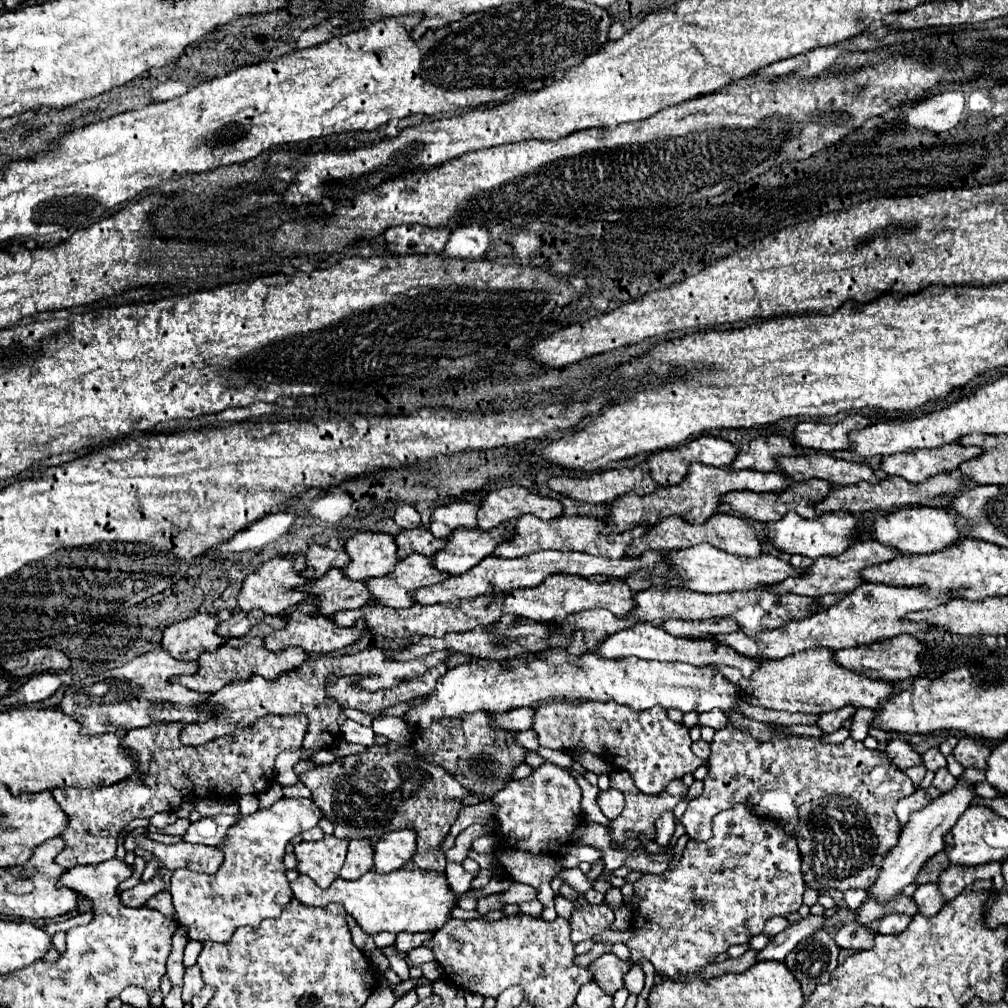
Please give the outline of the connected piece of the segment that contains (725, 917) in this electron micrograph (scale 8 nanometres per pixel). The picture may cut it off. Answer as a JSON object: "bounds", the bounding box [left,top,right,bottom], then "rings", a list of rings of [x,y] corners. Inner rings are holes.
{"bounds":[626,804,804,980],"rings":[[[736,804],[730,810],[718,812],[716,818],[712,820],[712,838],[706,842],[696,842],[690,840],[680,856],[680,862],[676,868],[666,870],[662,874],[644,874],[638,882],[634,882],[634,896],[638,896],[638,910],[634,910],[632,914],[632,932],[634,938],[630,942],[626,942],[628,950],[630,950],[630,962],[632,964],[640,964],[640,960],[648,960],[654,964],[654,970],[658,976],[668,978],[668,980],[678,980],[678,978],[688,978],[698,974],[702,968],[706,968],[718,954],[726,952],[730,946],[734,944],[746,944],[750,938],[762,934],[764,924],[774,918],[774,916],[786,916],[790,912],[796,912],[802,906],[802,894],[804,894],[804,880],[802,880],[802,872],[800,872],[800,850],[798,850],[798,842],[796,836],[786,832],[782,826],[778,826],[774,820],[770,818],[762,818],[754,812],[750,812],[744,804]]]}

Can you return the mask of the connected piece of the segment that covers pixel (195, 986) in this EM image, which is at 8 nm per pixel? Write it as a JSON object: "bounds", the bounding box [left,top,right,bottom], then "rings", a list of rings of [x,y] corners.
{"bounds":[182,964,204,1002],"rings":[[[192,964],[186,968],[184,974],[184,992],[182,992],[182,1000],[190,1002],[194,994],[198,994],[204,988],[204,980],[202,980],[202,972],[198,968],[198,964]]]}

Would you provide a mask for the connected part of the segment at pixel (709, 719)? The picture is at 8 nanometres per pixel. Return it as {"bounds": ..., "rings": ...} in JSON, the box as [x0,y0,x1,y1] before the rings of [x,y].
{"bounds":[700,710,728,730],"rings":[[[710,710],[700,714],[700,726],[710,726],[714,730],[720,730],[728,724],[728,714],[720,712],[720,710]]]}

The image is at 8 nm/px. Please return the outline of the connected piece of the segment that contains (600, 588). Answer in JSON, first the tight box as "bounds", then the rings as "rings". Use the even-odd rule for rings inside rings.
{"bounds":[502,574,634,622],"rings":[[[554,574],[544,584],[538,584],[536,588],[522,588],[516,592],[508,592],[502,602],[502,610],[506,614],[538,620],[538,622],[548,622],[548,620],[564,620],[566,616],[590,608],[606,608],[616,616],[628,616],[628,612],[634,608],[632,604],[632,590],[628,584],[620,580],[604,582],[604,584],[594,584],[588,582],[582,576],[570,576],[570,574]]]}

